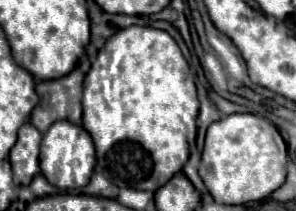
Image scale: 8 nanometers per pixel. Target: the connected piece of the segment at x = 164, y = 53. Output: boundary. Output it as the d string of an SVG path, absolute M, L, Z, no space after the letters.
M128 26L118 30L114 36L110 36L106 40L106 44L100 48L96 64L90 68L90 72L86 74L83 83L82 92L82 127L88 130L88 134L92 134L94 146L96 146L96 172L104 174L108 180L112 180L116 186L124 188L136 188L136 190L158 190L160 186L164 186L164 182L168 182L168 178L172 178L172 174L178 174L182 170L182 166L186 164L189 158L192 146L196 146L197 136L197 118L200 109L200 102L197 96L197 89L193 77L188 77L188 64L178 48L178 44L174 42L174 38L164 32L164 30L156 30L156 28L148 28L148 26Z

